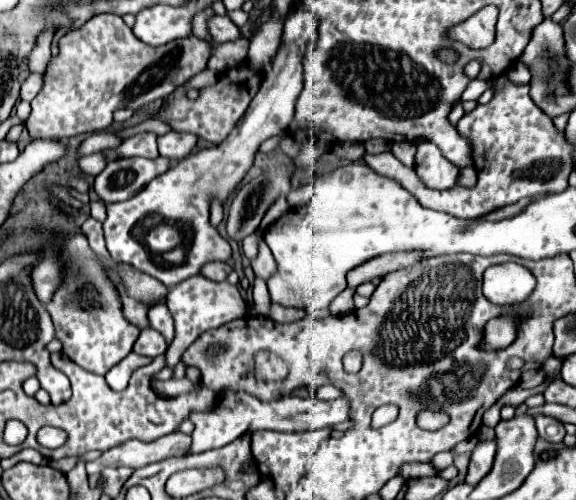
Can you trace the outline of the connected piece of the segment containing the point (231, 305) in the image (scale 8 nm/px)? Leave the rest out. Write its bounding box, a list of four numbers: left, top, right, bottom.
[166,274,250,368]

